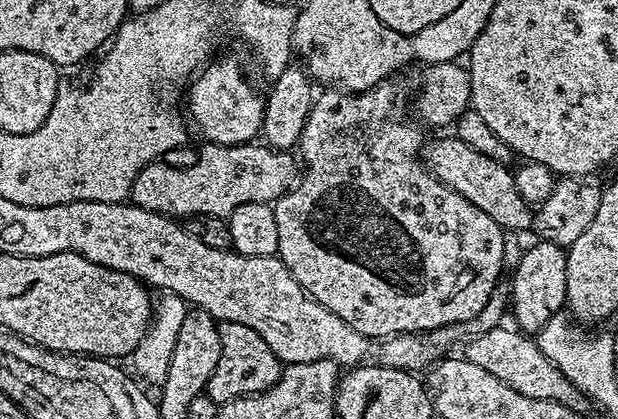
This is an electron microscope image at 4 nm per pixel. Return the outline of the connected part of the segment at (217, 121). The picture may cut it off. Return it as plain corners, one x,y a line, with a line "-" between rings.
216,55
214,59
212,59
210,63
208,63
206,67
204,67
202,71
200,71
198,75
196,75
194,79
190,81
189,87
191,87
191,93
189,93
187,96
188,109
186,108
186,111
189,113
189,116
189,111
191,111
191,116
193,119
195,119
195,124
197,127
199,127
200,134
204,136
202,138
204,141
213,144
250,144
256,139
256,137
260,135
261,129
263,127
263,101
265,99
264,93
262,91
258,92
258,90
255,89
253,85
251,85
251,80
249,77
247,77
247,72
245,69
243,69
243,64
238,60
237,57
218,56
219,55

